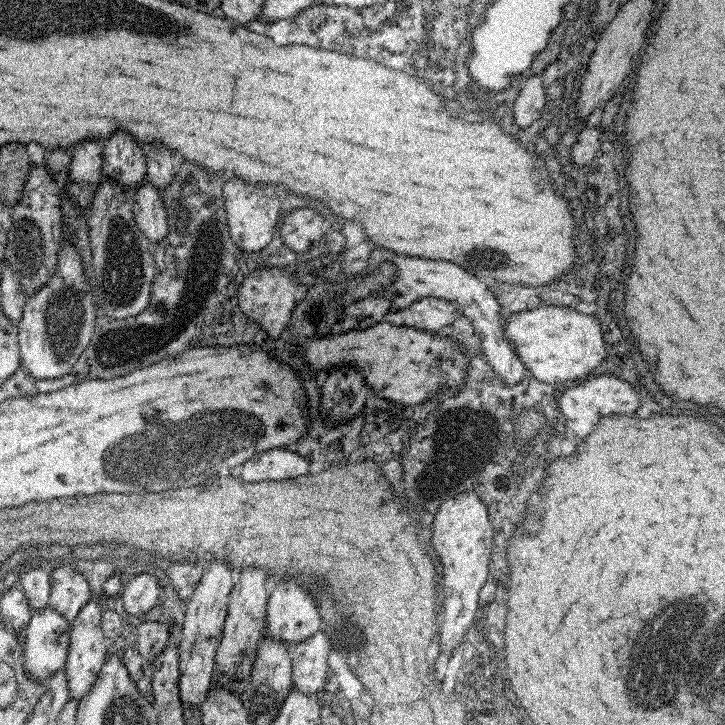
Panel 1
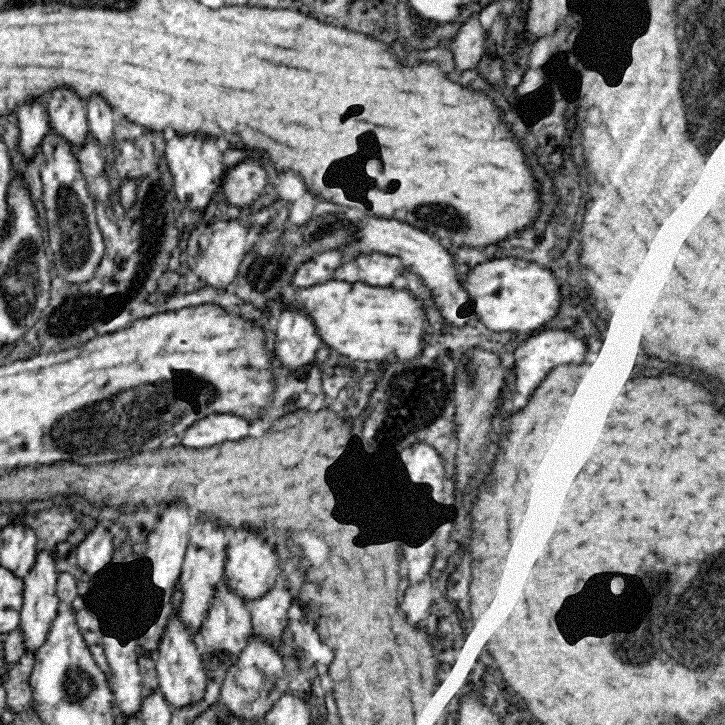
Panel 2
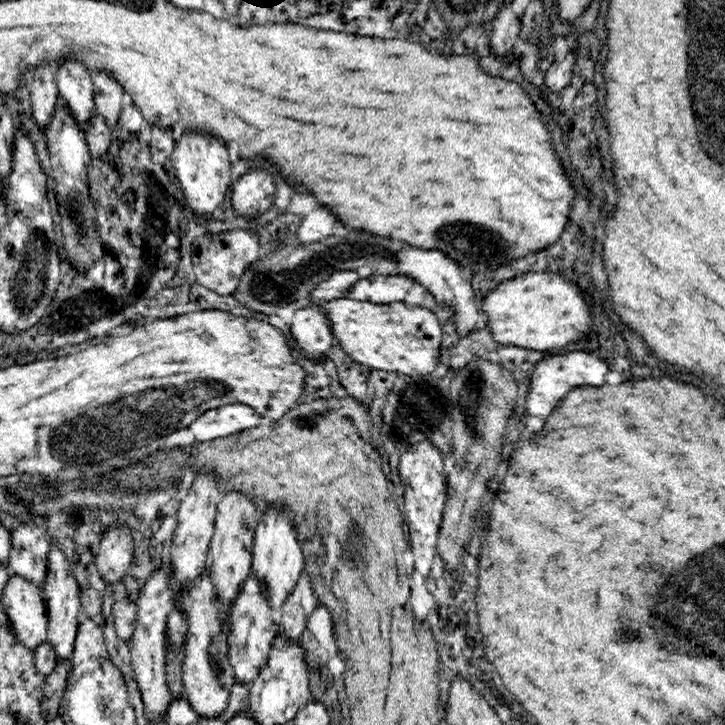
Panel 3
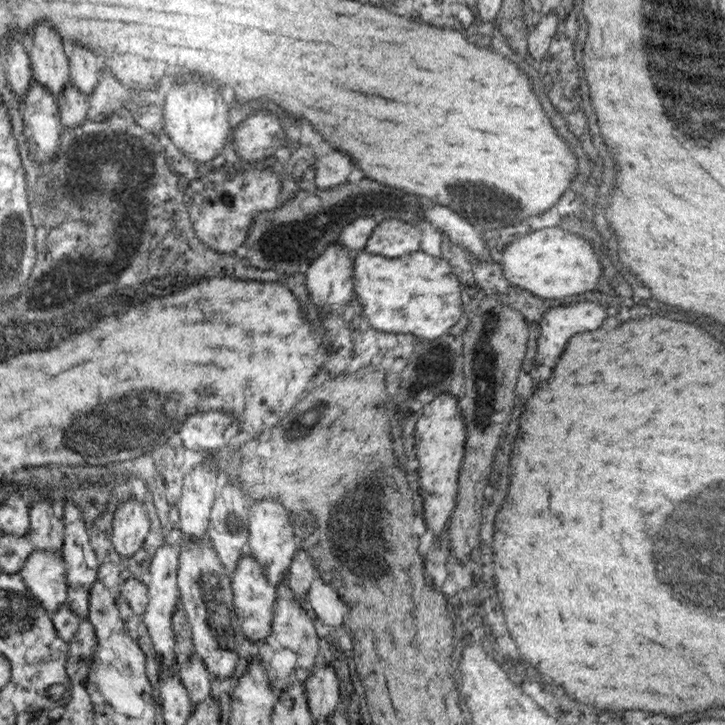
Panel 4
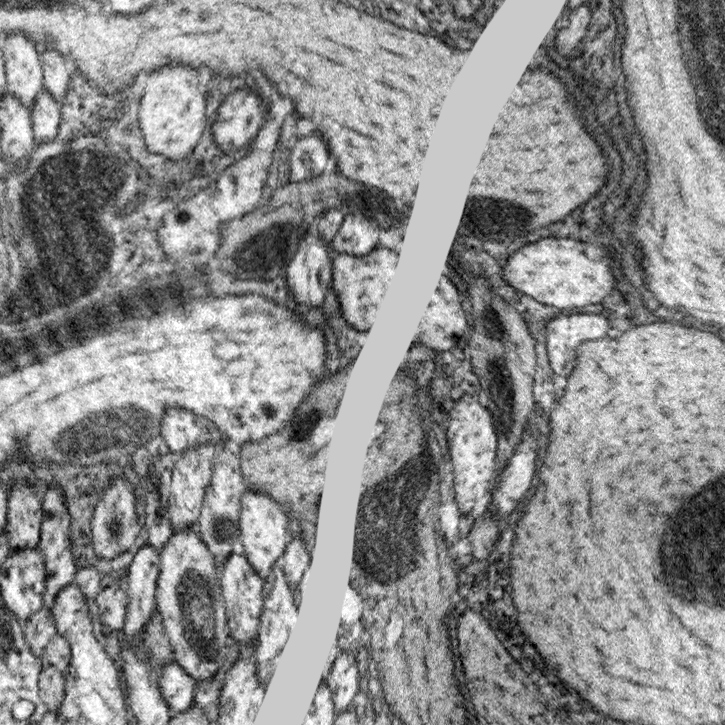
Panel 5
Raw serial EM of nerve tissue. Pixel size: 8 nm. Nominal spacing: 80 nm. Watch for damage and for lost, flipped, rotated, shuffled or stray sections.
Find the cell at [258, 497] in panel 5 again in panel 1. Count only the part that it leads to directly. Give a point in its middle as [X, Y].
[292, 615]

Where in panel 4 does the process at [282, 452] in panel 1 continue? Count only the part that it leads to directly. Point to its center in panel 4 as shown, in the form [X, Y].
[201, 432]

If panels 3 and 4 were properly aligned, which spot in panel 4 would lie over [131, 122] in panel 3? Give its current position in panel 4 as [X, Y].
[112, 102]

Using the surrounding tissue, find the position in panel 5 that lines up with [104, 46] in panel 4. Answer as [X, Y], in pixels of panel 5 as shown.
[78, 70]

